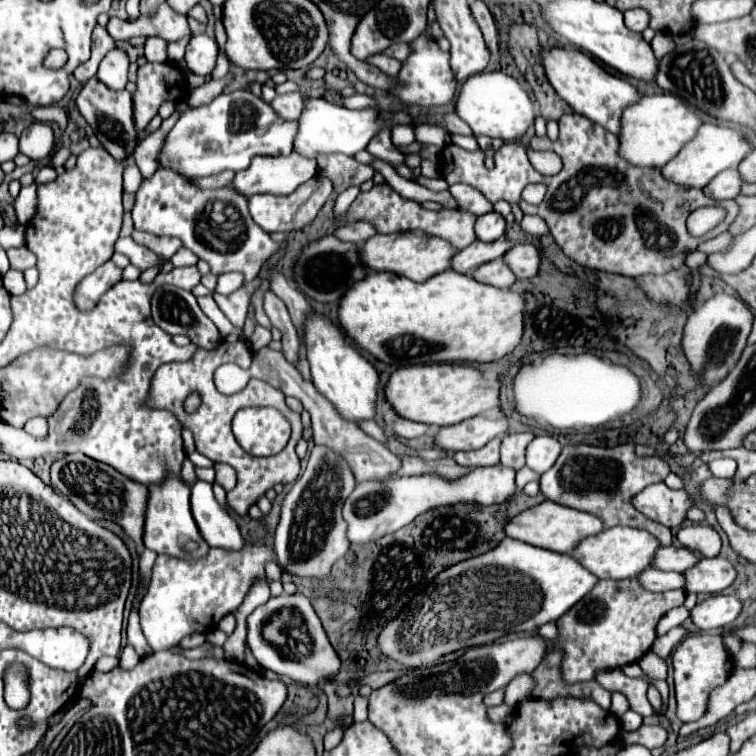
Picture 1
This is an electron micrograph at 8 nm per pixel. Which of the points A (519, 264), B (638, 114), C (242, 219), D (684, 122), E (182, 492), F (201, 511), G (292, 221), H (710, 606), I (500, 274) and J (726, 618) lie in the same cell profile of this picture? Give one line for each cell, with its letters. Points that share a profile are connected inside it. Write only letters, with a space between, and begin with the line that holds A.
A
B D
C
E
F
G
H J
I

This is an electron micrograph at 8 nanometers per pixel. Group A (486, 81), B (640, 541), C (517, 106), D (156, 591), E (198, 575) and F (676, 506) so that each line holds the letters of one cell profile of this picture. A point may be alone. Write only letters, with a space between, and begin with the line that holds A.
A C
B
D E
F

